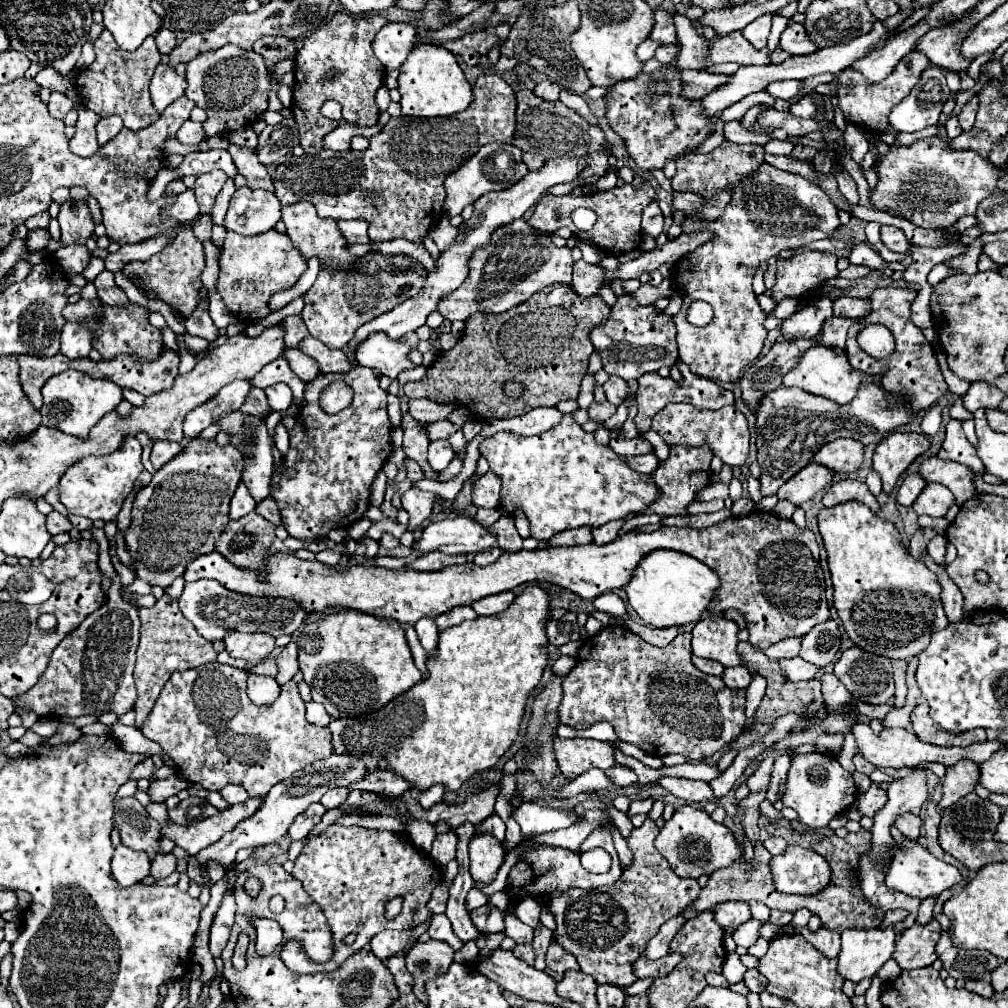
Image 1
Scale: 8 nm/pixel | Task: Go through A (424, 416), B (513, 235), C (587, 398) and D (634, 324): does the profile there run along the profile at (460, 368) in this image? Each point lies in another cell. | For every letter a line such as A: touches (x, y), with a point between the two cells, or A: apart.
A: touches (432, 400)
B: touches (516, 304)
C: touches (580, 386)
D: touches (594, 328)

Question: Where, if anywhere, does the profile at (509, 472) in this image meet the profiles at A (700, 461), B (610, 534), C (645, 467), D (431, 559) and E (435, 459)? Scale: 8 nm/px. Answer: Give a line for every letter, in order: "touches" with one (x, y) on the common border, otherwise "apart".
A: touches (659, 495)
B: touches (608, 522)
C: touches (636, 470)
D: apart
E: apart

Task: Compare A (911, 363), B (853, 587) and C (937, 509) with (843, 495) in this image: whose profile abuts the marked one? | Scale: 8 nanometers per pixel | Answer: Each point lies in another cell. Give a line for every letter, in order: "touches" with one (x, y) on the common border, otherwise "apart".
A: apart
B: touches (852, 500)
C: apart

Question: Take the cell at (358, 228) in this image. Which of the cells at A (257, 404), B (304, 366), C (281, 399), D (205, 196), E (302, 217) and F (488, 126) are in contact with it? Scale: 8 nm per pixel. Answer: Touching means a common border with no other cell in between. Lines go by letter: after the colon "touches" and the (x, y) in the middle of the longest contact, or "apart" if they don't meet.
A: apart
B: apart
C: apart
D: apart
E: touches (342, 233)
F: touches (363, 220)

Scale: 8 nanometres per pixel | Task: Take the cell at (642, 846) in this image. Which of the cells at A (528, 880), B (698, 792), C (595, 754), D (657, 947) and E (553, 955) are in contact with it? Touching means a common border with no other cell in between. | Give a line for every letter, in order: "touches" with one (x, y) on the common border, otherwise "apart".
A: touches (586, 889)
B: apart
C: apart
D: touches (657, 932)
E: touches (568, 951)

